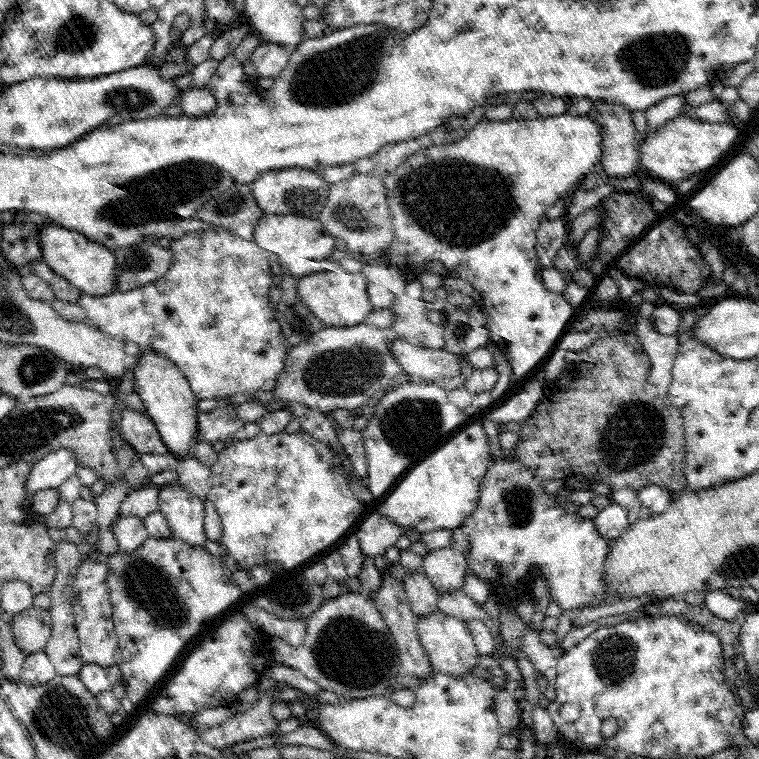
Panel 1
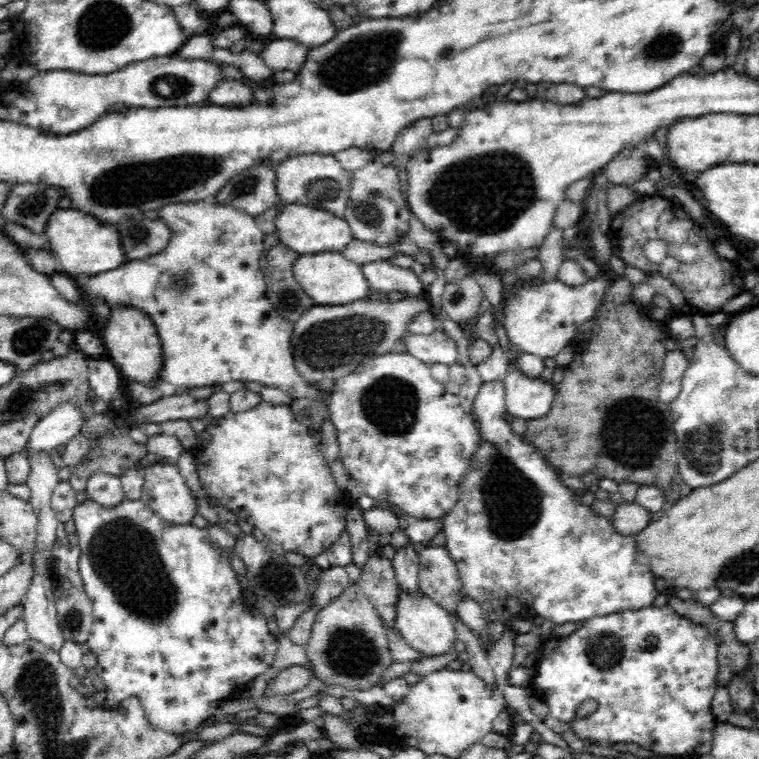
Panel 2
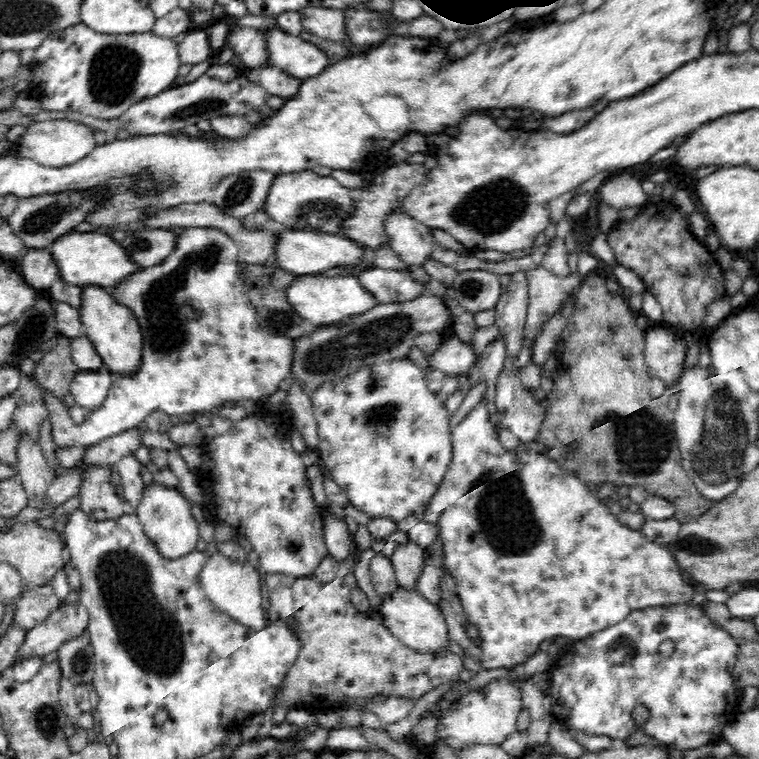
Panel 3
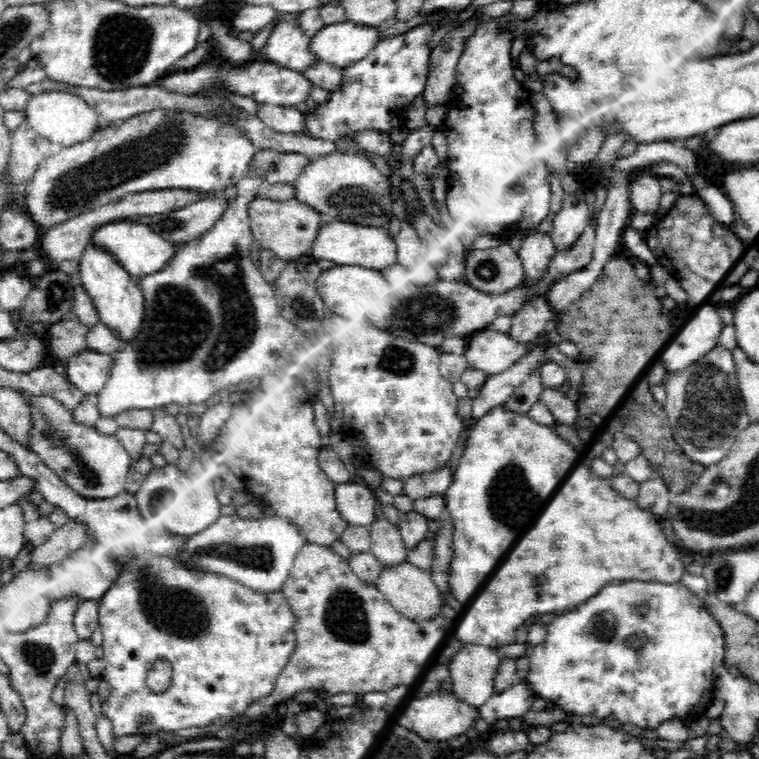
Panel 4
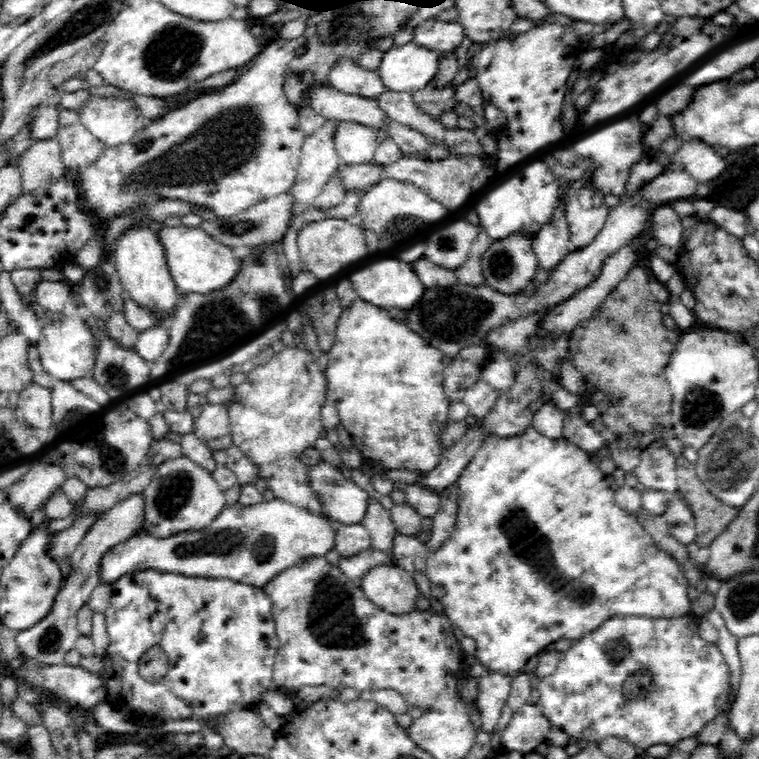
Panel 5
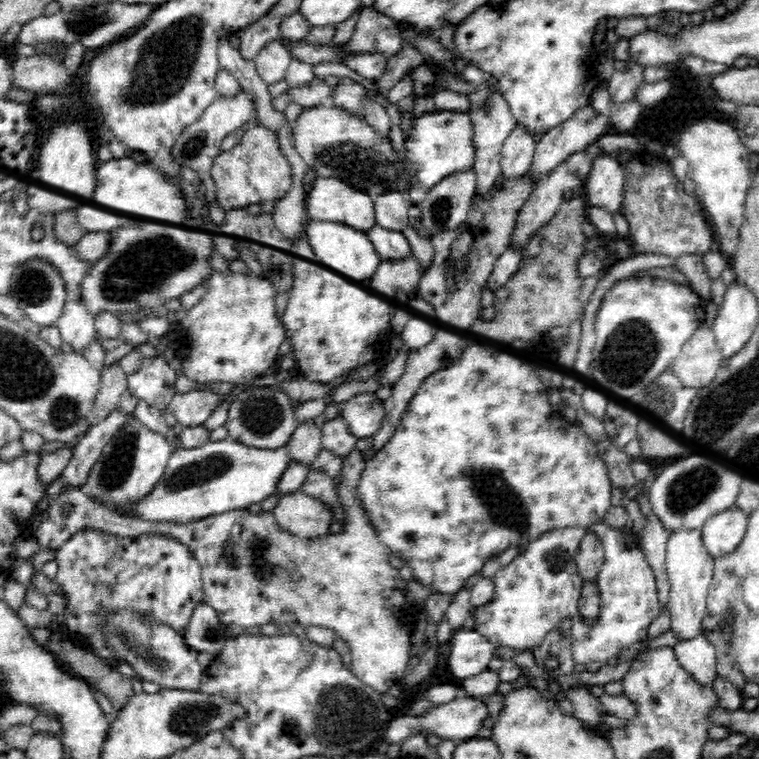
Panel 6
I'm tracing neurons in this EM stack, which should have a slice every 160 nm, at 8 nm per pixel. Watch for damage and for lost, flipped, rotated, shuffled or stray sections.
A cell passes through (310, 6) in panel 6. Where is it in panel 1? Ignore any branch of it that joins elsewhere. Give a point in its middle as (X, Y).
(276, 20)

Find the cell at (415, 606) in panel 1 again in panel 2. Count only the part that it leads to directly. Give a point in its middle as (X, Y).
(406, 567)

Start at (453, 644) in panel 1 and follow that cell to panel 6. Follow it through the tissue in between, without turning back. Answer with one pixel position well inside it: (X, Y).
(296, 513)

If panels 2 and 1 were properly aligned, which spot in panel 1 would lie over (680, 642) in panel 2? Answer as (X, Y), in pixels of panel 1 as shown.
(688, 639)

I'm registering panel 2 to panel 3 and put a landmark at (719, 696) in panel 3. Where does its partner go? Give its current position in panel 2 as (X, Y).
(697, 697)

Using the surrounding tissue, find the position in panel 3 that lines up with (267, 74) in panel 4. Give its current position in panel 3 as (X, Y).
(248, 89)

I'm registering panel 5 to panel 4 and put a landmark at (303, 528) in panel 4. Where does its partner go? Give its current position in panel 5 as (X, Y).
(300, 529)

